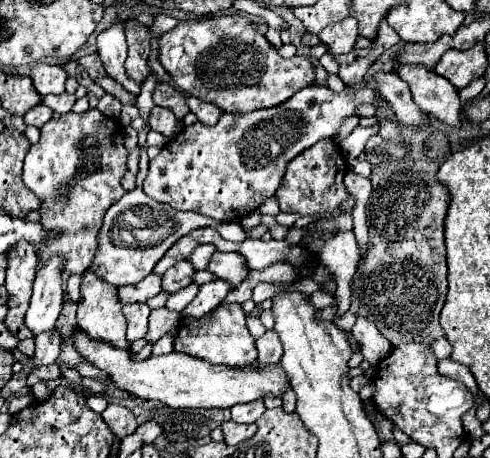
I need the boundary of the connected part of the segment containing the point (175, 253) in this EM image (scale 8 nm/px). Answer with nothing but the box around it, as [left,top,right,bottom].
[153,227,238,275]

